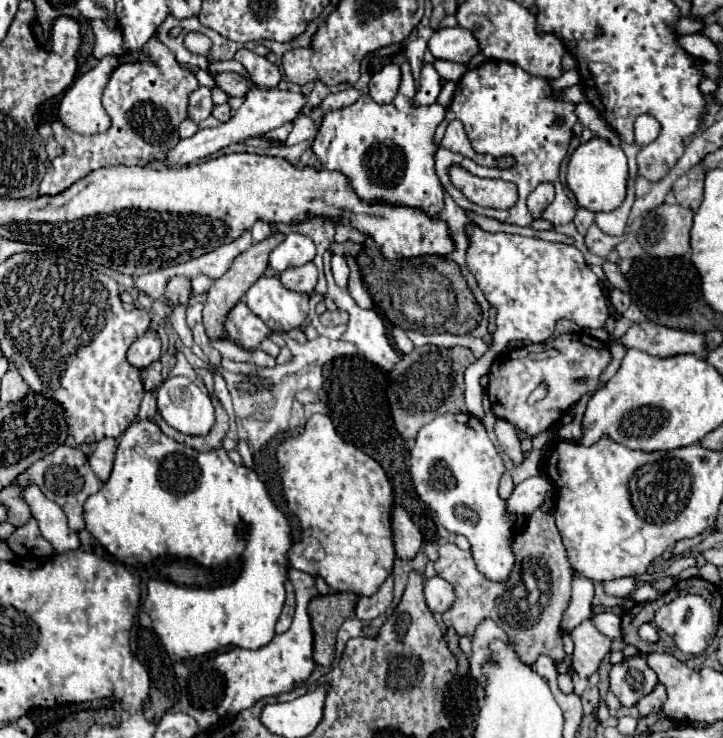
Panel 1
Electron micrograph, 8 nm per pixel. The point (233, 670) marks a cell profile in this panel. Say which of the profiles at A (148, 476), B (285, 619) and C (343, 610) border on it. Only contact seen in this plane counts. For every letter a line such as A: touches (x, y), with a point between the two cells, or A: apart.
A: touches (245, 648)
B: touches (294, 609)
C: touches (312, 630)

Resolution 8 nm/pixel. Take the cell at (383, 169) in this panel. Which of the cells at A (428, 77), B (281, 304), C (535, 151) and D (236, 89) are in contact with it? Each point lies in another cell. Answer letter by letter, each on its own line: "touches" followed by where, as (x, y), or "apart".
A: touches (420, 106)
B: apart
C: touches (436, 173)
D: apart

